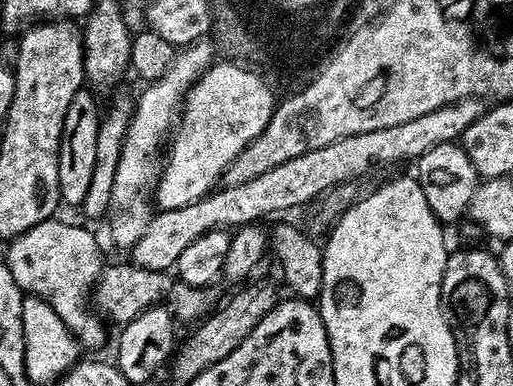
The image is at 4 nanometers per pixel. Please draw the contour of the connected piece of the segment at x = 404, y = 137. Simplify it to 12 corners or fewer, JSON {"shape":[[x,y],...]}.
{"shape":[[461,99],[312,149],[151,214],[129,258],[169,272],[209,231],[254,225],[461,140]]}

